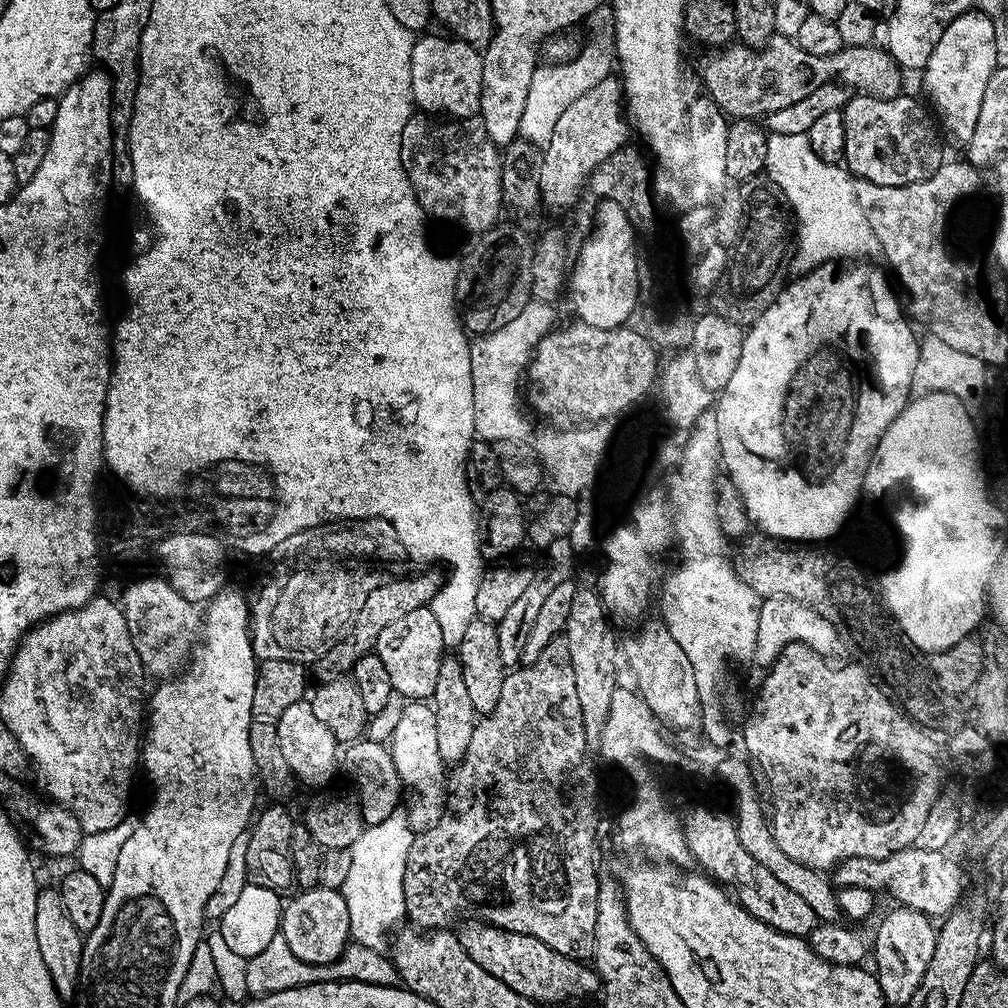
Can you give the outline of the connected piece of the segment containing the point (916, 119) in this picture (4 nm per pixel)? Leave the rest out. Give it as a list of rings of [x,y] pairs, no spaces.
[[[867,94],[853,95],[842,109],[846,122],[846,150],[843,163],[853,177],[869,180],[878,186],[906,186],[933,176],[941,164],[945,163],[945,145],[942,143],[942,136],[933,113],[925,105],[924,108],[918,101],[911,100],[907,94],[889,100]]]

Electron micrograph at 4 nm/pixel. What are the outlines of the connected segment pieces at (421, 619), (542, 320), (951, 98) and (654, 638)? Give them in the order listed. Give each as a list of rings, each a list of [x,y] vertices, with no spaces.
[[[431,607],[413,610],[412,613],[406,614],[391,626],[386,626],[386,630],[382,630],[382,634],[378,634],[374,655],[382,658],[382,666],[386,666],[386,670],[390,674],[392,691],[395,695],[404,697],[408,702],[427,701],[434,694],[434,686],[438,686],[438,666],[446,655],[442,642],[442,626],[438,626],[438,618],[434,618]]]
[[[531,299],[526,306],[522,306],[522,314],[515,316],[511,322],[506,322],[506,326],[498,326],[498,330],[477,335],[475,339],[469,343],[470,382],[474,382],[474,430],[479,439],[487,440],[489,442],[495,442],[497,440],[518,440],[524,442],[529,439],[528,435],[532,432],[533,417],[530,415],[529,409],[526,407],[525,401],[522,399],[522,377],[525,375],[528,361],[531,360],[532,352],[538,346],[540,339],[543,338],[546,333],[551,332],[553,328],[557,327],[558,319],[556,320],[556,312],[554,309],[555,307],[553,307],[552,304],[547,304],[541,300]]]
[[[969,10],[954,18],[954,22],[946,26],[942,38],[938,38],[934,54],[930,54],[929,61],[922,69],[924,88],[932,99],[931,111],[949,145],[967,146],[970,138],[974,138],[986,82],[990,82],[990,74],[994,74],[998,66],[996,23],[993,17],[986,16],[979,10]]]
[[[659,619],[652,620],[649,624],[641,623],[636,633],[629,638],[628,641],[623,641],[622,644],[622,660],[628,663],[628,668],[632,671],[632,676],[636,679],[634,688],[640,693],[640,696],[645,700],[647,706],[653,711],[657,719],[668,724],[672,728],[696,728],[699,729],[702,724],[702,711],[699,700],[698,685],[694,680],[693,667],[688,658],[686,658],[685,651],[682,647],[674,642],[673,635],[670,630]]]

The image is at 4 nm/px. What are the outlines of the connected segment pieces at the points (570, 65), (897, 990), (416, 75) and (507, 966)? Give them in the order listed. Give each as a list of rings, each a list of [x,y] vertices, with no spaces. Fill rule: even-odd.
[[[588,44],[568,61],[557,61],[539,65],[530,82],[530,89],[526,96],[525,109],[522,112],[522,120],[519,122],[520,136],[534,142],[543,148],[550,142],[554,134],[555,125],[560,115],[570,106],[575,99],[592,90],[598,82],[604,81],[614,68],[614,56],[608,49],[600,48],[596,44]]]
[[[903,906],[894,908],[893,912],[881,922],[880,929],[876,932],[876,940],[874,936],[874,960],[876,956],[877,968],[875,971],[878,973],[880,989],[884,991],[884,998],[889,1005],[907,1006],[910,998],[914,998],[934,958],[938,928],[933,917],[927,916],[925,912]]]
[[[421,35],[412,46],[410,86],[415,107],[428,114],[447,114],[452,118],[477,115],[484,81],[484,57],[481,49],[475,44],[449,38],[447,35],[428,35]]]
[[[479,918],[469,919],[468,922],[458,932],[466,954],[470,954],[470,958],[474,958],[474,962],[478,962],[478,966],[482,966],[486,974],[494,974],[494,978],[506,982],[510,990],[522,994],[528,1000],[535,1000],[537,1005],[584,1000],[601,991],[600,976],[595,967],[566,954],[558,954],[558,950],[546,946],[546,942],[533,936],[496,928]]]

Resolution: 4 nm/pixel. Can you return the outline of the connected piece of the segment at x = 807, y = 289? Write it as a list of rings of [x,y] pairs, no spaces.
[[[856,262],[849,272],[835,272],[832,266],[821,266],[807,274],[795,277],[796,281],[785,283],[776,300],[744,333],[741,357],[730,382],[718,393],[714,404],[718,422],[718,446],[723,471],[729,476],[742,496],[742,503],[751,523],[768,536],[789,542],[828,542],[832,535],[843,526],[859,501],[864,488],[864,472],[872,463],[872,454],[876,451],[882,434],[902,414],[913,395],[912,378],[918,358],[918,336],[912,333],[913,325],[902,307],[897,289],[888,285],[883,267],[875,268],[872,262]]]

